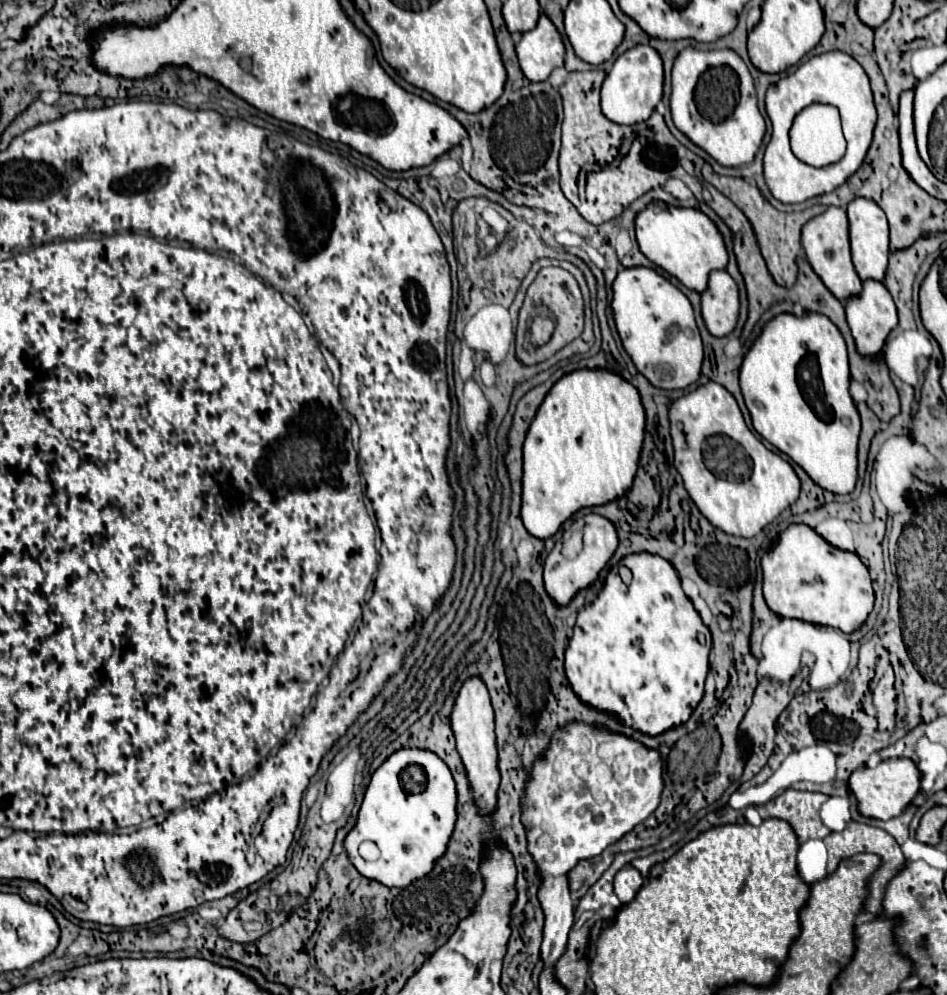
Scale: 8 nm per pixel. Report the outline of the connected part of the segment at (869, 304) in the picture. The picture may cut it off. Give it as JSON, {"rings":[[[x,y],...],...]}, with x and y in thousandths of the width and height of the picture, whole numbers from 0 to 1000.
{"rings":[[[914,281],[910,295],[895,299],[893,320],[902,344],[906,348],[906,356],[910,356],[912,360],[919,360],[919,356],[923,356],[923,360],[931,360],[931,348],[936,344],[936,338],[940,336],[940,332],[944,332],[944,328],[948,328],[948,314],[944,312],[944,302],[936,291],[936,287],[925,281]]]}

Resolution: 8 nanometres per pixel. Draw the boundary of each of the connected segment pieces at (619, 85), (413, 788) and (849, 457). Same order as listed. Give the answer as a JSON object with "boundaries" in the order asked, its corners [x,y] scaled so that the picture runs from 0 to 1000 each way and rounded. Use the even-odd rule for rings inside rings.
{"boundaries":[[[[674,44],[661,50],[650,58],[644,74],[636,84],[634,103],[638,117],[650,125],[661,125],[661,127],[684,121],[693,105],[699,101],[699,82],[701,82],[699,60],[691,48]]],[[[427,752],[427,754],[416,756],[395,776],[395,780],[389,788],[389,794],[384,798],[384,806],[382,806],[376,830],[363,844],[363,850],[365,850],[365,856],[372,864],[372,868],[376,870],[376,874],[382,880],[397,884],[410,892],[414,892],[414,890],[424,892],[441,882],[448,882],[458,872],[458,866],[463,862],[467,862],[467,858],[471,856],[471,850],[479,836],[482,806],[484,806],[484,800],[482,800],[482,790],[479,790],[475,772],[460,758],[456,758],[452,754],[441,754],[441,752]],[[384,844],[393,844],[401,852],[401,862],[397,866],[386,866],[378,860],[378,850]]],[[[851,314],[847,320],[824,316],[813,322],[781,368],[781,388],[794,418],[796,432],[803,438],[807,438],[815,448],[847,468],[866,490],[881,496],[898,496],[902,492],[906,480],[904,466],[908,418],[895,394],[898,374],[891,340],[872,318]]]]}

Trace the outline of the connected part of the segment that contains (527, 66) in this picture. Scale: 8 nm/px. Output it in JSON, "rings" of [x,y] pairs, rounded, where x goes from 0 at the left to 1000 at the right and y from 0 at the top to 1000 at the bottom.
{"rings":[[[577,14],[570,16],[564,30],[551,34],[545,44],[545,54],[553,76],[562,82],[579,80],[581,72],[596,64],[593,36]]]}

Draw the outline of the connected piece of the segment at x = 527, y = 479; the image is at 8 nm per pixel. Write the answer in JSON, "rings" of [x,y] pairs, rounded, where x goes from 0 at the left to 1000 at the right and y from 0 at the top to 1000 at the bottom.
{"rings":[[[638,370],[596,376],[577,396],[553,444],[551,523],[555,533],[577,543],[606,515],[657,501],[674,472],[680,430],[682,414],[674,390],[663,382]]]}

